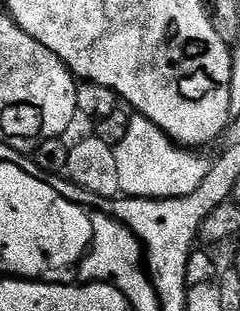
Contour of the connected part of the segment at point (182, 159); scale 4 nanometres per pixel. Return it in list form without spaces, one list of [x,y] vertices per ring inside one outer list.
[[[137,114],[131,115],[128,134],[124,134],[124,142],[114,145],[114,153],[121,195],[139,196],[145,200],[167,200],[192,194],[212,167],[209,159],[206,161],[198,156],[202,154],[175,144],[160,126]]]

